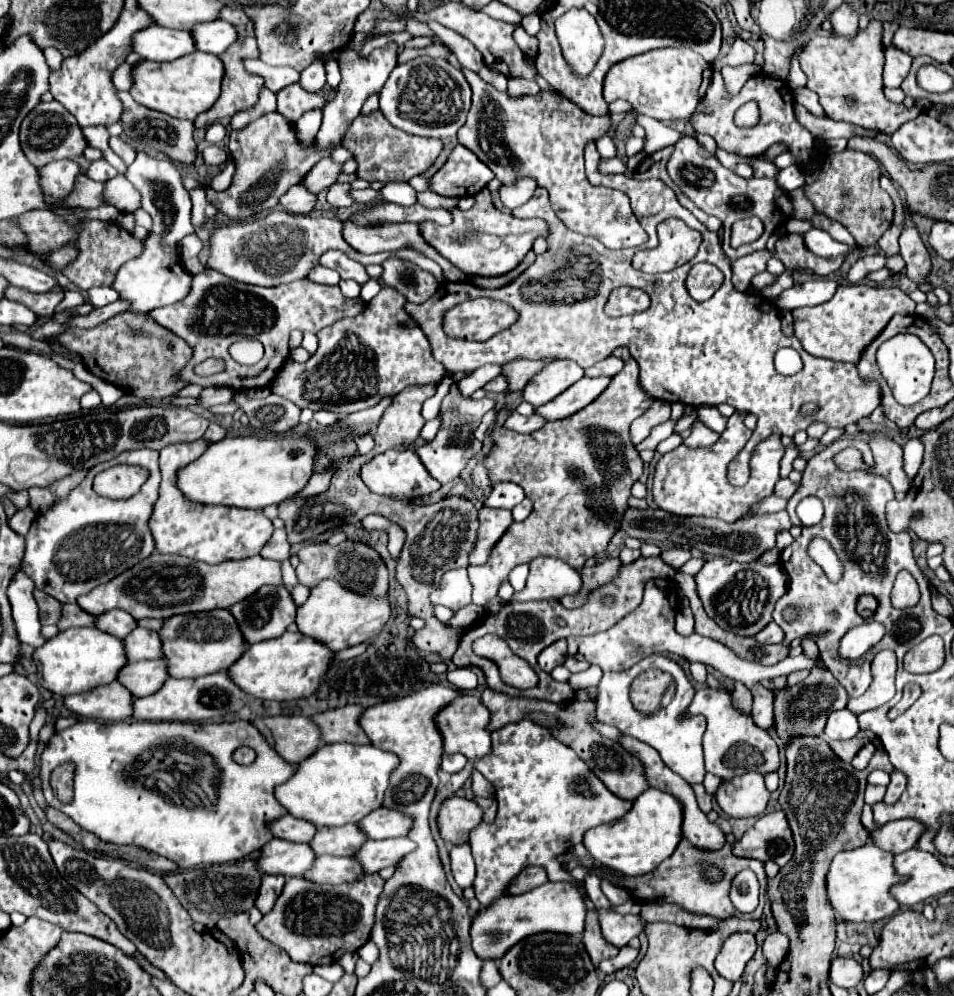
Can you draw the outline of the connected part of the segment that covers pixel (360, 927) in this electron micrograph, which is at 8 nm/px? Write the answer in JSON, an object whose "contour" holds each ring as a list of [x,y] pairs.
{"contour":[[[368,874],[368,878],[360,882],[340,886],[316,884],[306,878],[288,878],[276,906],[256,924],[256,930],[272,944],[286,950],[294,962],[312,966],[334,964],[342,954],[356,952],[368,942],[382,888],[384,880],[378,874]]]}

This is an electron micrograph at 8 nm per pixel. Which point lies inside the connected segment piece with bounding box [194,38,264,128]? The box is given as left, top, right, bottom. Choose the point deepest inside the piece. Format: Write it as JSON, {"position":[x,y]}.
{"position":[240,89]}

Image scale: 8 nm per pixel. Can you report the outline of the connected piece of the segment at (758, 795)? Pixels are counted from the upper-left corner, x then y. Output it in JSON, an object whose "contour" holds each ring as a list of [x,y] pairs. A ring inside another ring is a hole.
{"contour":[[[748,772],[722,782],[716,792],[716,800],[728,816],[752,818],[766,810],[770,790],[764,786],[764,776],[760,772]]]}

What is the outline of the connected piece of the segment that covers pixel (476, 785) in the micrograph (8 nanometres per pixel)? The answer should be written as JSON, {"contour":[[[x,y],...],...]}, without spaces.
{"contour":[[[474,770],[474,774],[472,774],[472,792],[482,798],[494,798],[492,784],[478,770]]]}

